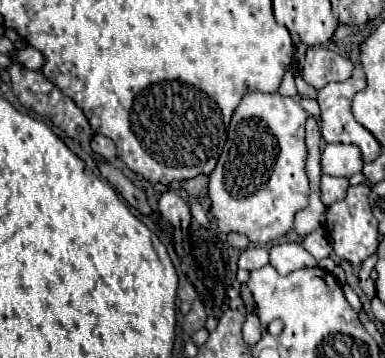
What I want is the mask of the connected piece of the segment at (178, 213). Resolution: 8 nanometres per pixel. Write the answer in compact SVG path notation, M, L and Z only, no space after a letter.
M165 191L159 199L159 213L165 221L169 221L173 227L190 227L191 211L187 207L187 201L173 193L173 191Z

